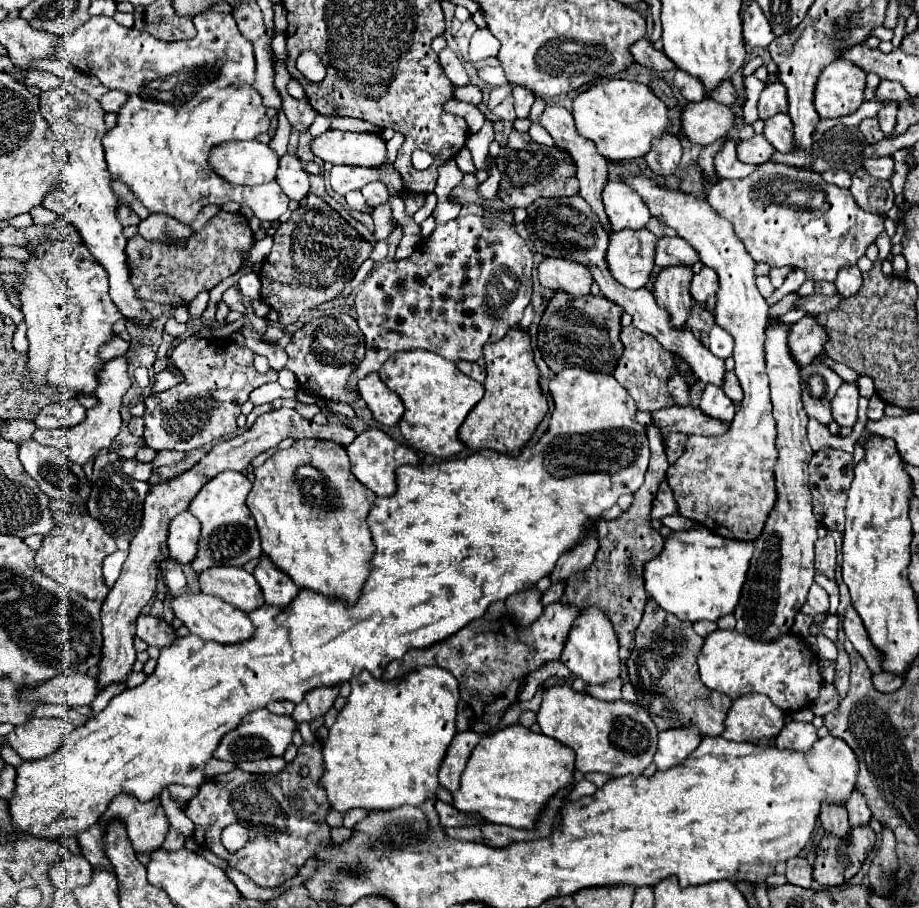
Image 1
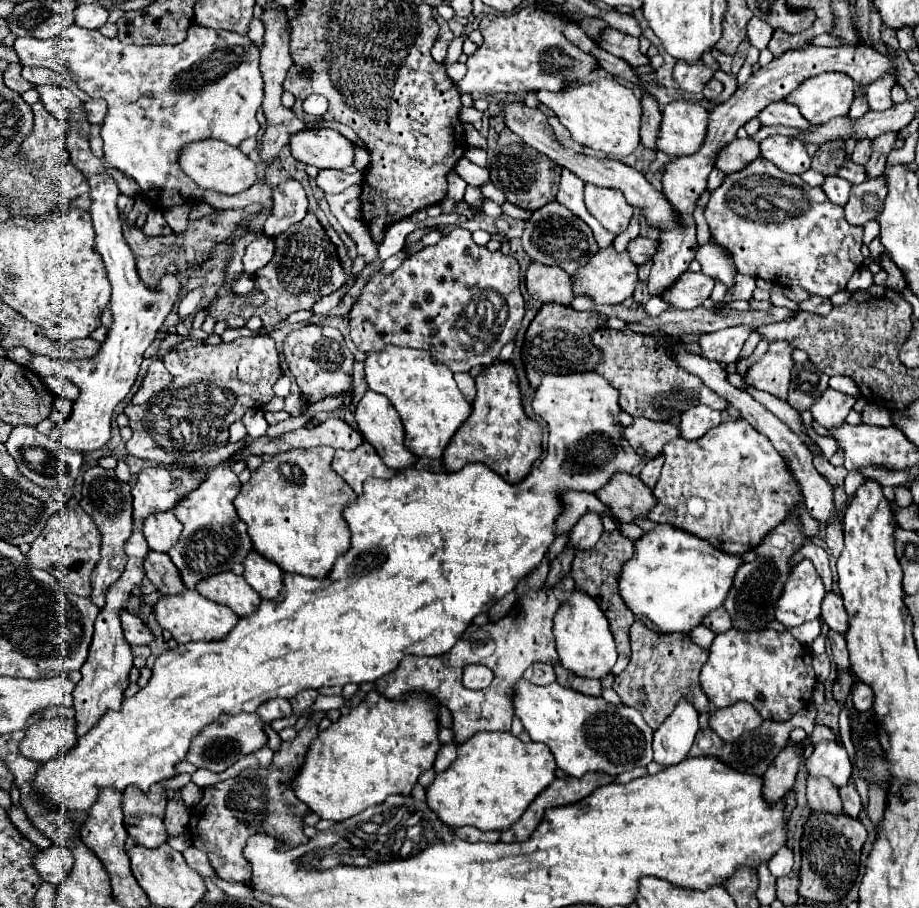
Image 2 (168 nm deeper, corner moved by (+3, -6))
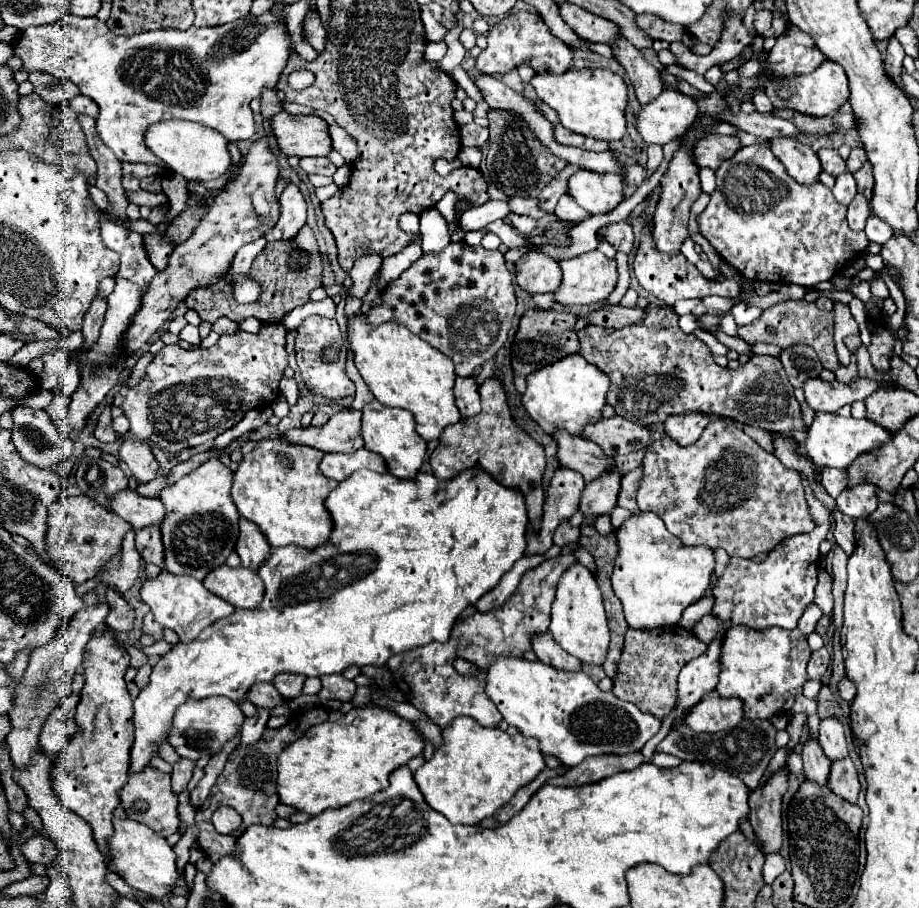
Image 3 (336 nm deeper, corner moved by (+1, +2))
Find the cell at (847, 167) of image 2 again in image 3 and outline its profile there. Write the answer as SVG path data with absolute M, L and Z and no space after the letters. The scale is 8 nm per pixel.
M819 149L817 157L819 157L825 173L829 173L833 177L839 177L841 173L845 173L845 161L839 157L839 153L835 149Z

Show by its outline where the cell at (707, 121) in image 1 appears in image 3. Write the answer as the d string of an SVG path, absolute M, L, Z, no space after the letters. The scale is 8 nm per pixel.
M665 89L663 95L639 109L635 127L645 143L665 145L683 135L697 115L697 103L689 95Z

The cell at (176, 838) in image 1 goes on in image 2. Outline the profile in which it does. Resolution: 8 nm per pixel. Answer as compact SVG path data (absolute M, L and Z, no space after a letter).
M175 791L175 797L167 803L167 815L165 815L165 829L169 833L169 839L183 835L189 825L189 809L183 805L179 791Z

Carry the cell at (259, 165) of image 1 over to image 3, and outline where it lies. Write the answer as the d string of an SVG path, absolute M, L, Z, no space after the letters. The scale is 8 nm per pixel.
M167 119L147 127L145 131L147 147L173 171L181 173L187 181L211 181L227 171L231 157L227 151L227 139L219 131L205 125L185 121L185 119Z

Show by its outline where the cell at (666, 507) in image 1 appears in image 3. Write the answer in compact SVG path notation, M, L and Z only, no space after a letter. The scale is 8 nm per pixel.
M555 431L553 439L557 443L557 459L563 467L579 471L589 483L615 465L613 459L607 459L599 445L585 441L581 437L569 435L567 431Z

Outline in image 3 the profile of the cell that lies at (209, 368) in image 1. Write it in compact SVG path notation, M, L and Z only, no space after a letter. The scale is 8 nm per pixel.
M279 323L275 327L261 327L257 335L245 331L223 335L209 349L195 347L189 351L181 345L165 345L159 353L153 355L153 361L149 363L143 379L135 387L121 387L113 405L121 407L125 417L131 421L131 435L135 439L147 441L171 453L213 441L217 435L237 425L247 411L261 405L271 405L279 397L277 385L287 367L285 335L287 329Z

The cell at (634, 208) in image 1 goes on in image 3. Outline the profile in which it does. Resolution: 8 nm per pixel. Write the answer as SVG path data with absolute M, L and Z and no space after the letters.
M579 169L567 179L567 195L591 215L609 213L623 201L623 183L617 173Z

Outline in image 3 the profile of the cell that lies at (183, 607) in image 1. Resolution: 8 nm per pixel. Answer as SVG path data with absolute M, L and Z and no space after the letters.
M161 569L161 573L155 579L145 579L141 585L141 599L151 607L151 613L157 623L163 627L173 629L183 643L193 641L205 627L215 623L221 617L231 615L235 609L207 591L201 581L191 579L187 575L173 575L167 569Z

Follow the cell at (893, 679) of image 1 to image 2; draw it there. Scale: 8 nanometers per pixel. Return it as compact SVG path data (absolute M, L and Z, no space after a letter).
M857 683L853 685L853 705L857 711L865 713L873 707L873 701L875 701L875 693L871 689L871 685L867 683Z

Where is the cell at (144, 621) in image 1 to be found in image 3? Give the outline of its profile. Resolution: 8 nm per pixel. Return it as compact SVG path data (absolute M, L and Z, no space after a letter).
M107 589L105 601L109 605L109 615L105 619L107 627L111 627L113 631L131 631L133 629L135 613L127 605L127 601L119 593L115 593L113 589Z

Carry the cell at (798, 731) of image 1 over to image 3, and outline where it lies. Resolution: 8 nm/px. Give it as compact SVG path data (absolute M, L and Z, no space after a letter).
M781 769L765 787L759 787L749 795L749 821L763 855L771 855L781 849L781 799L785 791L787 771Z

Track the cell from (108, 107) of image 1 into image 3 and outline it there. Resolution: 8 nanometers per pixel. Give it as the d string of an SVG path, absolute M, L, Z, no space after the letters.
M77 95L77 97L73 97L67 105L69 105L69 109L71 109L75 115L97 117L97 113L99 113L99 107L95 107L95 101L93 101L93 99L87 99L85 95Z

